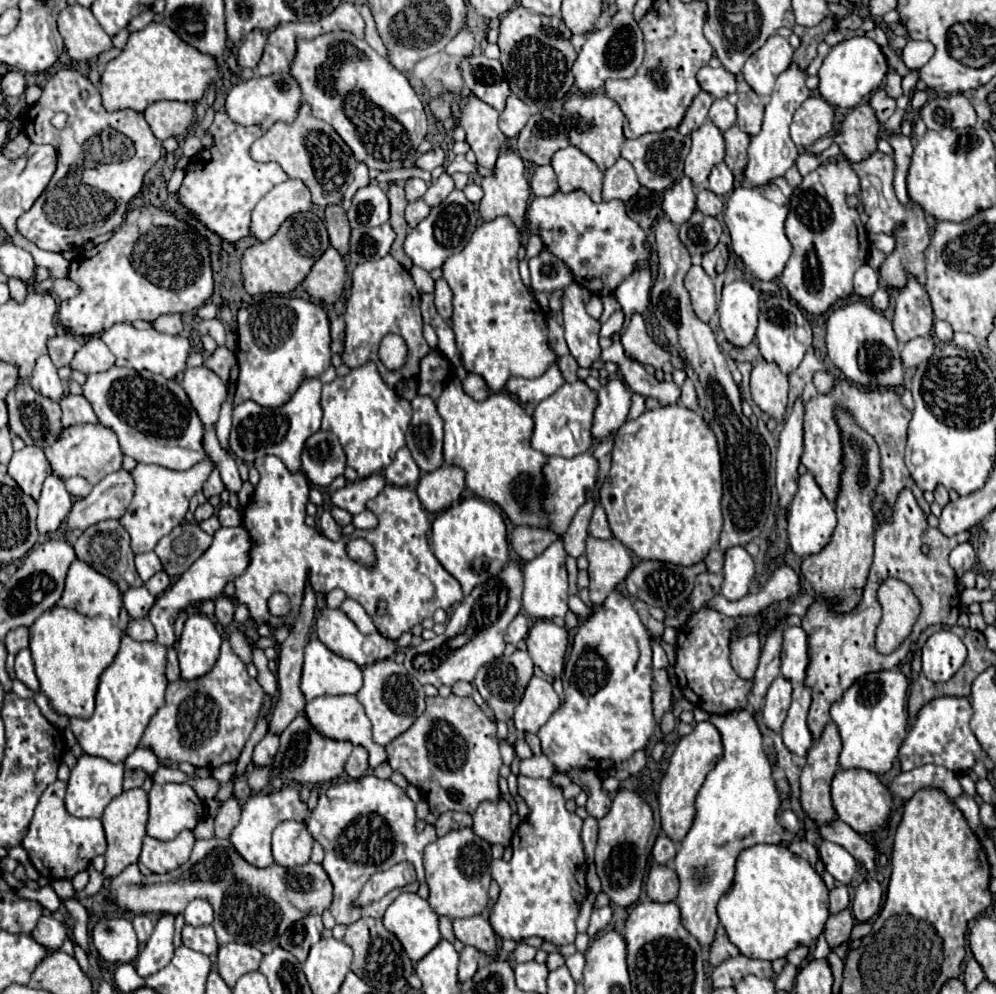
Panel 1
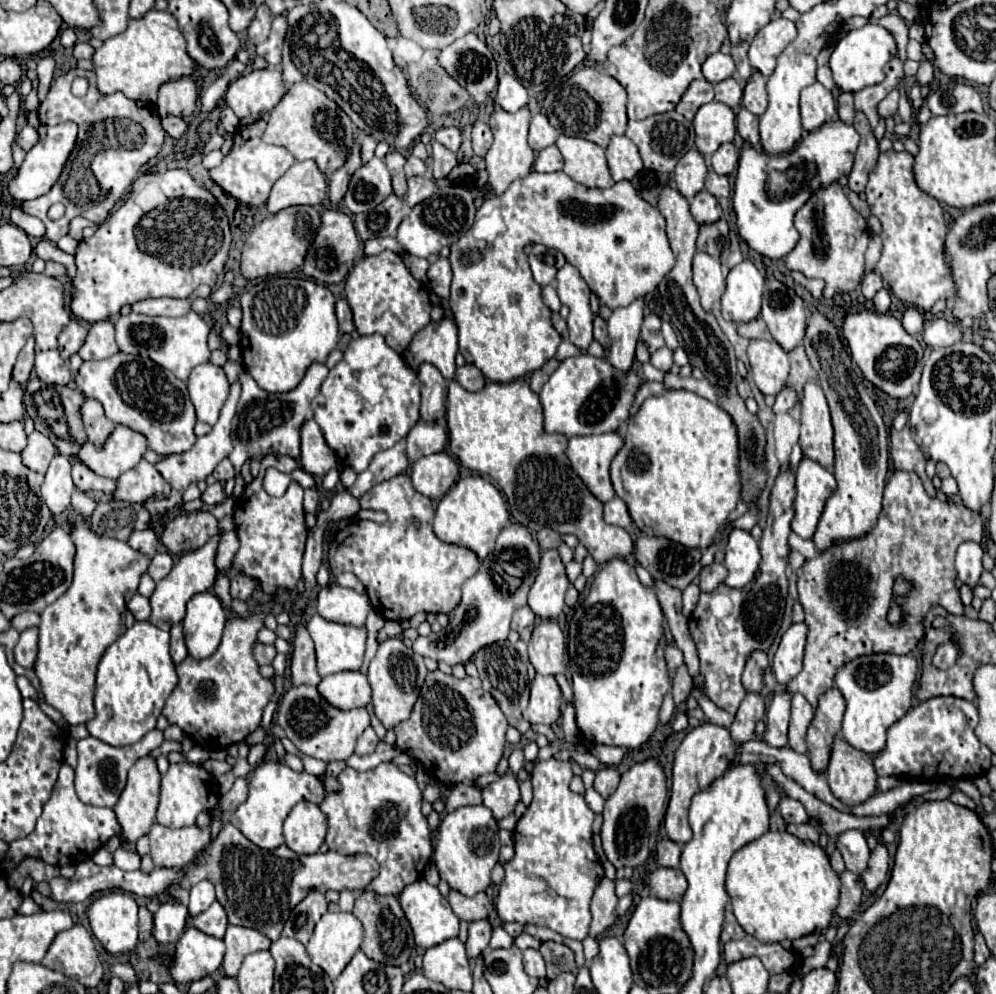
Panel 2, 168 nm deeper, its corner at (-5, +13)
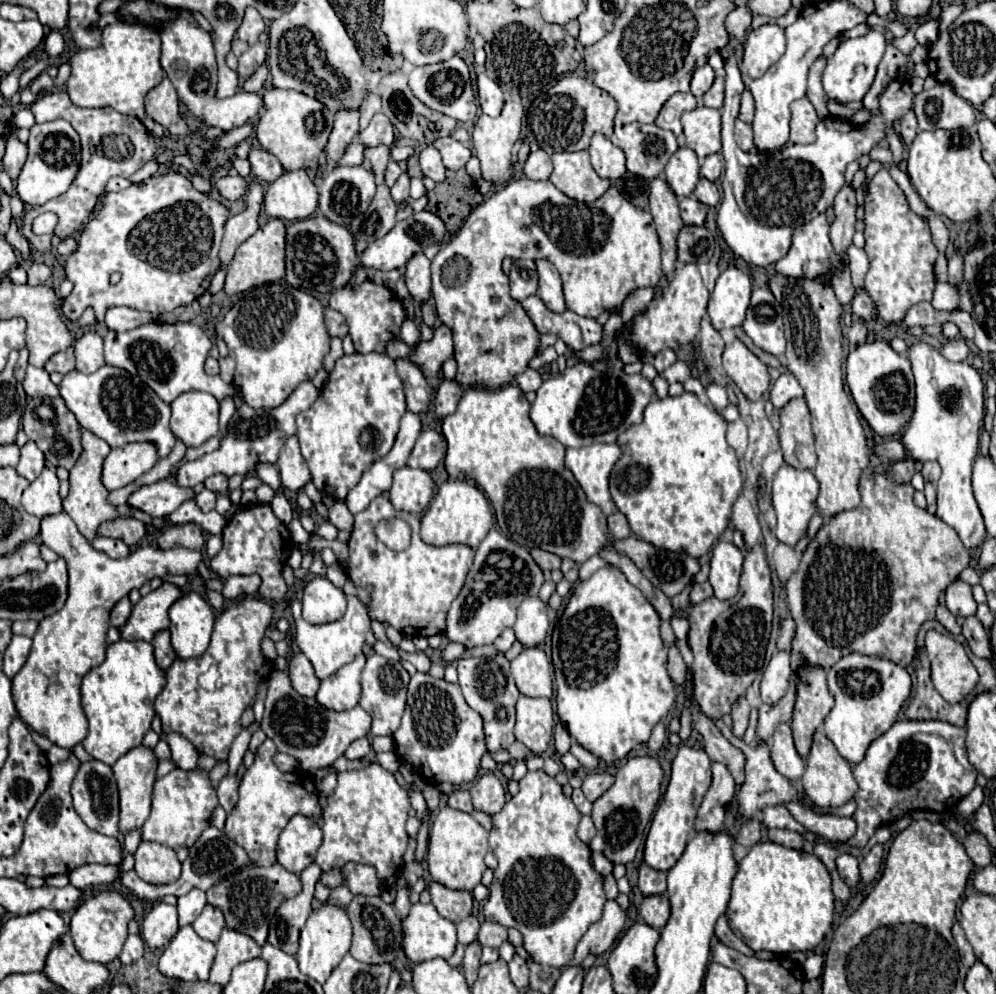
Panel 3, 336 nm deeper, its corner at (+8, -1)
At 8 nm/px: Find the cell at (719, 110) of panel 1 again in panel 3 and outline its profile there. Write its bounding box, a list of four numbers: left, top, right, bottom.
[702,76,724,108]

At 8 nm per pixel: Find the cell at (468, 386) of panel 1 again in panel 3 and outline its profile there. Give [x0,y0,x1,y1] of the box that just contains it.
[434,380,462,420]

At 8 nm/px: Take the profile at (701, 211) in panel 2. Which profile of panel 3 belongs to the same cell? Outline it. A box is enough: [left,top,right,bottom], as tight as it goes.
[680,196,706,226]

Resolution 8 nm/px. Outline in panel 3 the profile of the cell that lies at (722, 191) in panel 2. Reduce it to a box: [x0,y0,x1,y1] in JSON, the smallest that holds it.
[694,178,720,206]

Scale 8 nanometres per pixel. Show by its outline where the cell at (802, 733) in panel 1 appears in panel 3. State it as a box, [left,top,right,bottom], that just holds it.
[770,724,804,782]

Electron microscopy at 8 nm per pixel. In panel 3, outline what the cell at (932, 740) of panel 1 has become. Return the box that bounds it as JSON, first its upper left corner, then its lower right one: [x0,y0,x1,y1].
[844,720,978,848]

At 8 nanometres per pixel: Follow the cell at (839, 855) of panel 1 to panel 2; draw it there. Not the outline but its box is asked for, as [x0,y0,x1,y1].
[835,830,869,874]

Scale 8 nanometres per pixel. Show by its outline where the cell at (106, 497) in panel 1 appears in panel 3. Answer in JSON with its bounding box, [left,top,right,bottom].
[128,480,194,518]

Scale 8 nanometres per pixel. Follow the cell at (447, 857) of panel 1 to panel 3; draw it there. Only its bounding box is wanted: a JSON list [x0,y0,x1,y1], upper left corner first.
[428,806,488,892]

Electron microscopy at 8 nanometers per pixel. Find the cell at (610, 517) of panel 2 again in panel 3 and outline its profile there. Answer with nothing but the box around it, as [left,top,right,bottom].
[608,512,632,540]

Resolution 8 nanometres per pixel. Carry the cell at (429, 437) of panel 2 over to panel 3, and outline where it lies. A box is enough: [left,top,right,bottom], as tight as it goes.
[408,430,446,470]

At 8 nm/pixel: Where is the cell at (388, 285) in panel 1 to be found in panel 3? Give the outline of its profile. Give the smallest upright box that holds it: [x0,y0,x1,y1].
[330,280,406,354]

